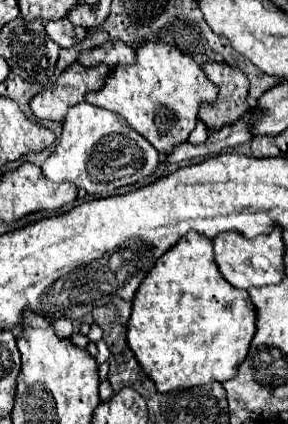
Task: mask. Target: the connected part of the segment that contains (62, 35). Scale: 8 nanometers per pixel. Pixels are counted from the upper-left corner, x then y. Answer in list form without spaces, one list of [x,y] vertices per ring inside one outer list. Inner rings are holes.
[[[67,17],[59,19],[59,21],[49,21],[47,23],[47,35],[59,45],[59,47],[71,47],[77,43],[75,37],[75,29],[71,25],[71,21],[67,21]]]

